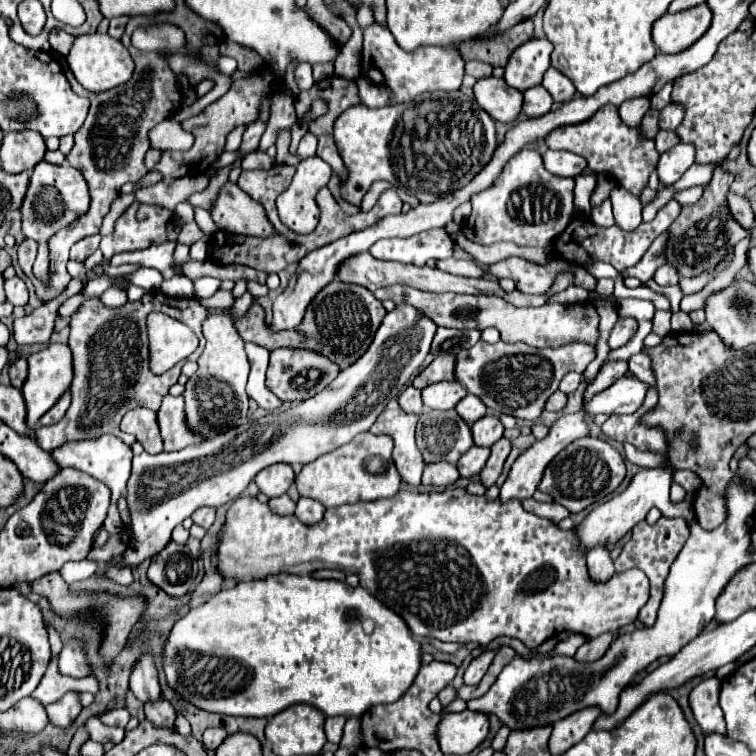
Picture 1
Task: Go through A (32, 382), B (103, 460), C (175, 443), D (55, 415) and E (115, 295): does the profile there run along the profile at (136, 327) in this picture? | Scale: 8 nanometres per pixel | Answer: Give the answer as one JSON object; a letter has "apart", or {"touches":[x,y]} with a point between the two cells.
{"A":{"touches":[72,364]},"B":{"touches":[86,439]},"C":{"touches":[161,401]},"D":{"touches":[63,415]},"E":{"touches":[106,303]}}

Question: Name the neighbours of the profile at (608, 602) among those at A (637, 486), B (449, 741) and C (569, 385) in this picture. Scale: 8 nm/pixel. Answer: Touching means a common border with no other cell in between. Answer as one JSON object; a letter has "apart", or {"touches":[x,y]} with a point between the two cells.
{"A":{"touches":[580,541]},"B":"apart","C":"apart"}

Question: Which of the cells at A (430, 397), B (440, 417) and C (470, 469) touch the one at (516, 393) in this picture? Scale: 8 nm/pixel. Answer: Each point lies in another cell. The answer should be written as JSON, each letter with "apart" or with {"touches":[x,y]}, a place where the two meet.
{"A":{"touches":[462,384]},"B":"apart","C":"apart"}

